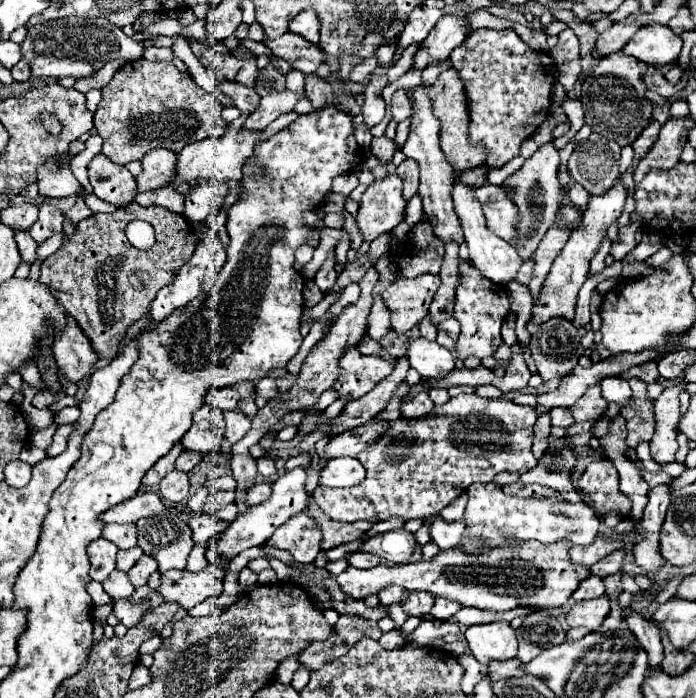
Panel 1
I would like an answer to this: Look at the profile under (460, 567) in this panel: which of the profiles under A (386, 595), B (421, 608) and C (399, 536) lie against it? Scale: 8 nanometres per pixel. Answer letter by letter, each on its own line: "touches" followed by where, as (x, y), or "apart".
A: touches (391, 584)
B: touches (422, 591)
C: touches (397, 564)

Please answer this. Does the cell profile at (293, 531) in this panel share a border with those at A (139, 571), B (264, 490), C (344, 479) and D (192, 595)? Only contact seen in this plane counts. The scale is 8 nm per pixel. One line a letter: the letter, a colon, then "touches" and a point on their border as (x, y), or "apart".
A: apart
B: apart
C: apart
D: apart

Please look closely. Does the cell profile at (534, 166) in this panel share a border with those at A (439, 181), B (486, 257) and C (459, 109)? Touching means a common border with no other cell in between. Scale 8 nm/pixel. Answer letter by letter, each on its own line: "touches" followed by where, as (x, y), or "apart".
A: apart
B: touches (516, 252)
C: apart

